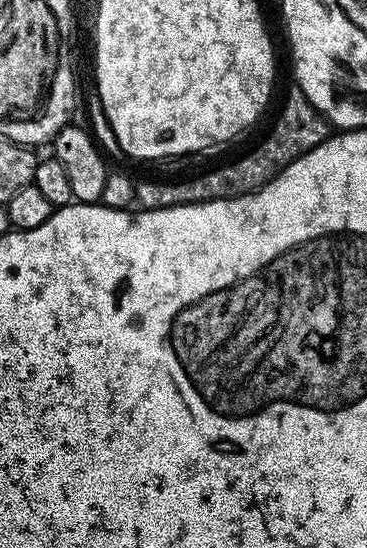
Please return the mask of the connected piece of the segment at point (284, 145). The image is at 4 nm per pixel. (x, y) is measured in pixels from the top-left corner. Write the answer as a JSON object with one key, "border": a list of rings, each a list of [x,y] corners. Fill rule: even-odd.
{"border":[[[294,88],[286,98],[286,103],[282,106],[282,115],[274,122],[274,127],[270,130],[270,135],[255,148],[251,154],[246,154],[243,158],[238,158],[235,162],[230,162],[227,166],[218,166],[215,170],[207,172],[203,178],[186,178],[183,182],[141,182],[136,186],[136,202],[143,210],[163,210],[169,206],[187,206],[193,202],[211,202],[217,198],[239,198],[245,194],[250,194],[254,190],[259,190],[264,184],[268,184],[279,172],[292,160],[296,160],[306,151],[316,148],[328,136],[328,123],[321,114],[318,113],[313,104],[303,96],[301,90]]]}

